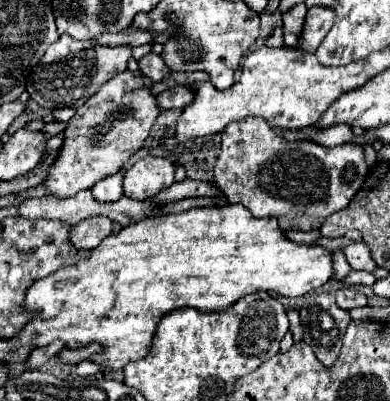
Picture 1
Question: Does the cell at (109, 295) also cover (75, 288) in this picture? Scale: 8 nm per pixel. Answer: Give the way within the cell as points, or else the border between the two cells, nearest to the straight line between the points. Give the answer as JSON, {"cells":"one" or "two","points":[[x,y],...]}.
{"cells":"one","points":[[83,284]]}

